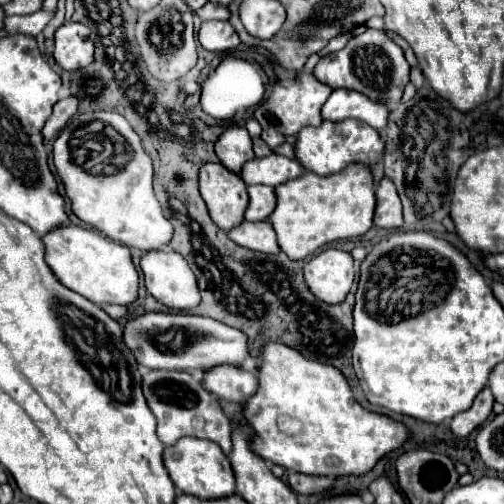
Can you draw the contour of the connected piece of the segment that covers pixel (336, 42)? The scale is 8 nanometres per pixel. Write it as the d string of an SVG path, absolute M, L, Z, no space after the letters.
M342 33L340 37L334 37L334 39L328 43L328 47L320 51L320 57L328 55L328 53L334 53L334 51L340 51L340 49L350 41L350 37L352 37L352 33Z

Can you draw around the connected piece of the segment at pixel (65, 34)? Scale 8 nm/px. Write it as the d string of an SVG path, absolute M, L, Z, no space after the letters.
M64 23L56 29L54 51L56 63L66 71L78 71L94 61L94 41L90 29L82 23Z

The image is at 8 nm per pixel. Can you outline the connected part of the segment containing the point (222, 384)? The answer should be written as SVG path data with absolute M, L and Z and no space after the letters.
M216 365L202 375L202 385L216 397L242 405L250 393L254 395L258 377L236 365Z

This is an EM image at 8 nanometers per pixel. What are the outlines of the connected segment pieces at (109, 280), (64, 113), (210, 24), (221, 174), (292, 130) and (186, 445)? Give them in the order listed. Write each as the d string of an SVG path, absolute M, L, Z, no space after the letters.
M74 223L68 225L60 225L54 231L42 235L44 241L44 261L46 265L52 269L52 273L56 275L56 279L60 283L64 283L68 289L84 295L86 299L90 299L92 303L100 305L100 303L116 303L116 305L130 305L132 301L136 301L138 297L138 273L136 267L132 265L132 257L126 245L120 245L116 241L110 241L94 231L88 231L84 227L78 227Z
M72 95L66 97L66 99L60 99L56 105L54 105L54 111L50 115L50 119L46 121L44 125L44 141L50 141L54 139L60 129L64 129L64 125L70 121L70 117L78 111L78 99L74 99Z
M204 21L198 31L198 39L208 51L228 51L240 45L238 33L228 21Z
M206 163L200 169L200 193L208 205L212 221L230 231L244 221L248 191L242 179L220 163Z
M296 73L292 79L286 81L278 81L272 89L272 93L268 95L268 99L264 103L258 105L258 109L254 111L254 117L258 119L258 123L262 127L278 127L278 131L282 131L282 135L298 135L298 131L306 125L320 125L322 123L322 105L326 103L326 99L330 97L332 87L326 83L320 83L312 73Z
M182 437L170 449L164 449L162 459L176 491L180 493L194 495L200 499L218 499L234 493L234 471L230 469L230 461L222 455L222 449L216 443L194 437Z

